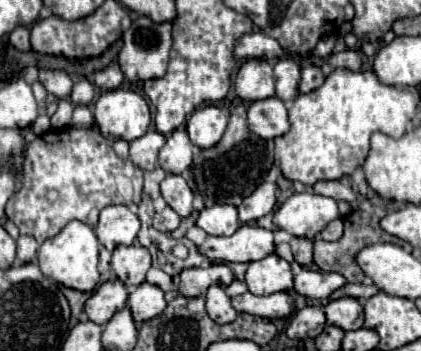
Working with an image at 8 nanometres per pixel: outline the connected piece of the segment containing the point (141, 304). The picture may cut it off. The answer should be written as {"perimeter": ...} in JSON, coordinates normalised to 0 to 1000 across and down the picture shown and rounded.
{"perimeter":[[[337,803],[328,821],[318,821],[309,832],[304,872],[309,872],[314,906],[323,917],[347,917],[347,912],[375,900],[380,889],[390,889],[390,877],[394,877],[390,832],[375,815]]]}

